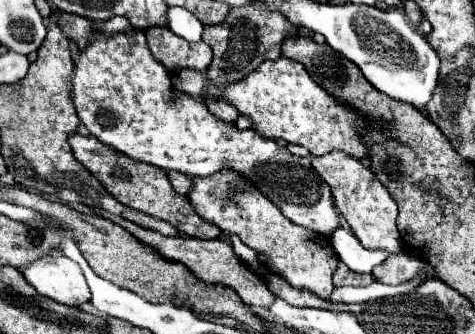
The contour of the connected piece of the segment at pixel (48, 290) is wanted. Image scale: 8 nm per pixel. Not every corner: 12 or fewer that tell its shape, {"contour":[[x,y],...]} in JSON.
{"contour":[[62,254],[20,268],[40,296],[80,306],[90,290],[80,266]]}

